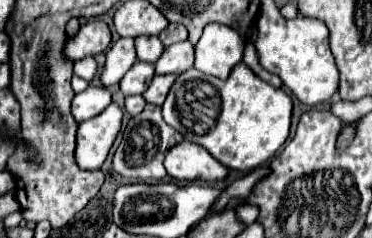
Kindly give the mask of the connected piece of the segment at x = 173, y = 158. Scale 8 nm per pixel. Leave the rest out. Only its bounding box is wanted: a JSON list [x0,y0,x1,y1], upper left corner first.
[165,141,227,183]

